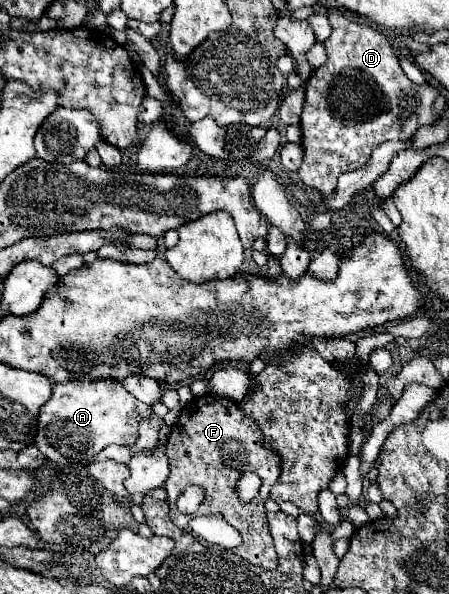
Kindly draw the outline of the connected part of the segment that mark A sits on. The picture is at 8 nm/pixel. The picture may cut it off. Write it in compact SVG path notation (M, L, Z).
M65 381L53 387L53 397L41 407L37 449L53 463L87 461L107 445L133 445L139 437L139 423L155 413L137 401L119 381Z

